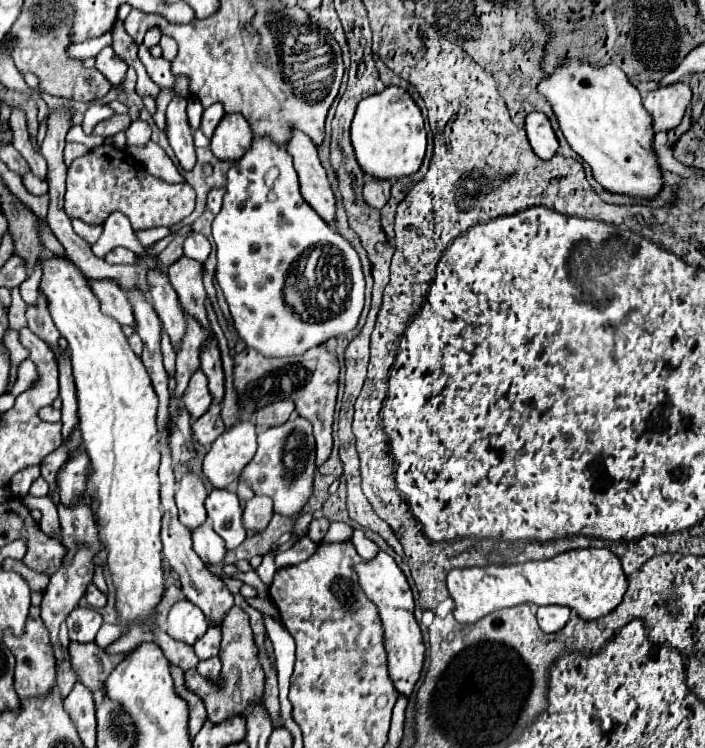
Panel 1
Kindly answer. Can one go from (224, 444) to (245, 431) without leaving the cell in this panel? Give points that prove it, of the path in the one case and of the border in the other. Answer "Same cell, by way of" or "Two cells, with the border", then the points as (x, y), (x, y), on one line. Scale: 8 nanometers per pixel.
Same cell, by way of (234, 438)

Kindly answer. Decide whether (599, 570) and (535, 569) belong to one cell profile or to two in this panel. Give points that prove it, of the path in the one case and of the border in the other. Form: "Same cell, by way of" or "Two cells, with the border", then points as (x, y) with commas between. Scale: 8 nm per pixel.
Same cell, by way of (586, 579)

